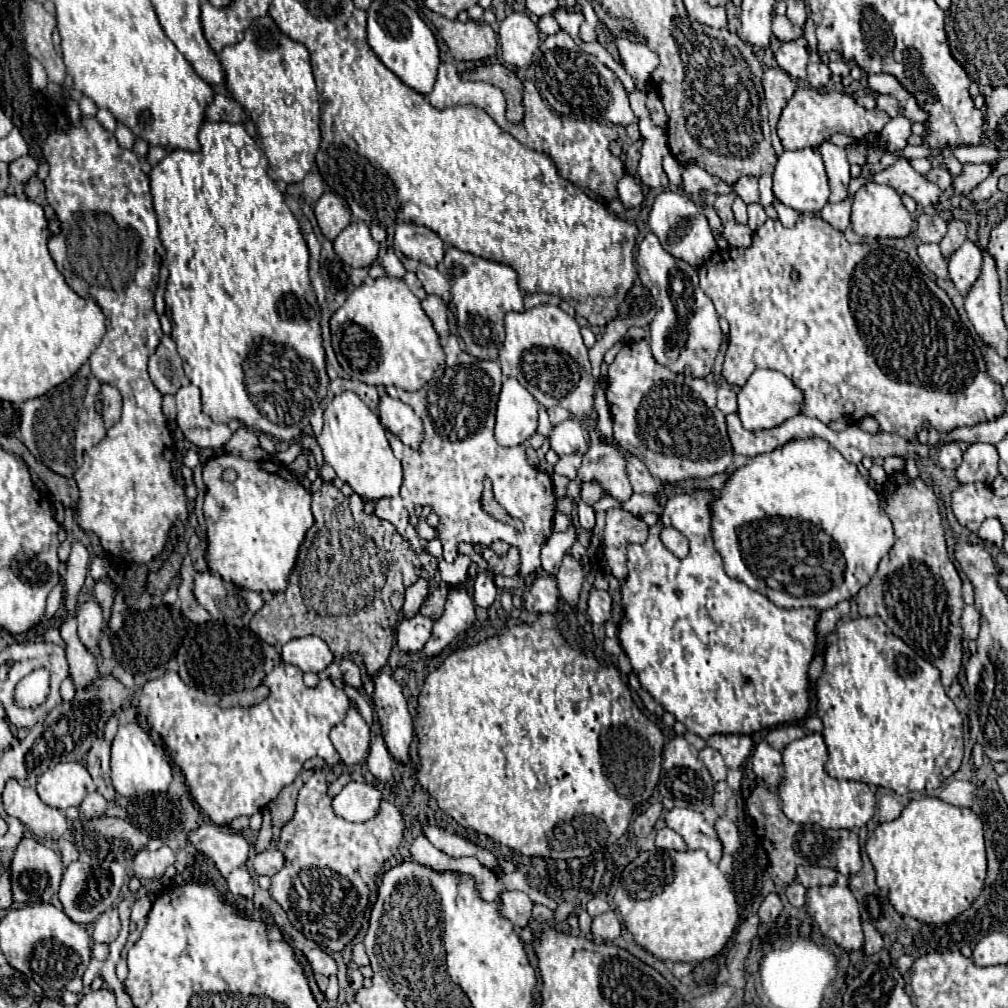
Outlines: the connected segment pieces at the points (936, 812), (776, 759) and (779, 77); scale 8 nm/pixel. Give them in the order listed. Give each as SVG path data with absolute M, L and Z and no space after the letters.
M936 797L910 801L898 819L880 823L866 839L866 853L874 865L876 883L886 889L894 909L928 925L946 923L966 911L980 895L986 877L980 817Z
M760 741L752 753L752 771L762 777L768 785L778 785L778 775L782 775L782 755L778 749Z
M766 69L762 83L764 83L764 101L766 101L768 113L770 113L768 119L770 119L770 129L772 129L772 147L774 147L776 157L780 157L784 153L784 147L776 135L776 125L778 125L782 109L792 99L798 85L782 69Z

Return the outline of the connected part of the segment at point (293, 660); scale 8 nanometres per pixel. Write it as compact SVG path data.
M298 637L298 639L292 639L290 643L280 647L280 655L282 655L284 663L296 665L304 673L306 671L318 673L318 671L326 669L332 663L332 659L334 659L332 651L328 649L328 645L320 637Z

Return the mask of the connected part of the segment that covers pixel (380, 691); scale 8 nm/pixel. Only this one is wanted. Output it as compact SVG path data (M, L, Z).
M382 671L374 677L374 711L378 715L388 751L396 761L408 761L408 745L412 741L412 719L402 687Z

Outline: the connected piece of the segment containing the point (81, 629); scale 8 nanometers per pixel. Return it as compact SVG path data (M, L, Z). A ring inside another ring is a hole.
M94 599L80 603L78 607L78 637L90 649L98 645L98 635L104 629L102 611Z

